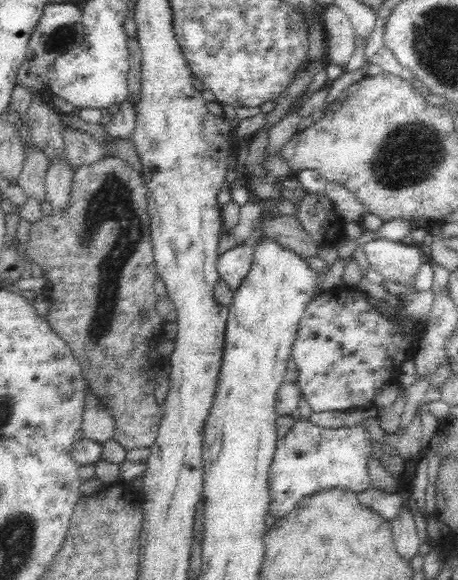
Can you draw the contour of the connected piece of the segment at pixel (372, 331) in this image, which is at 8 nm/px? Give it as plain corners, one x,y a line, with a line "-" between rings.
351,288
351,298
341,298
337,294
321,292
305,309
298,331
293,341
290,358
299,370
298,386
302,390
311,410
315,413
326,411
364,410
373,405
375,395
385,384
398,380
403,362
414,358
418,346
420,327
423,324
413,321
411,315
399,306
396,315
383,315
357,288

